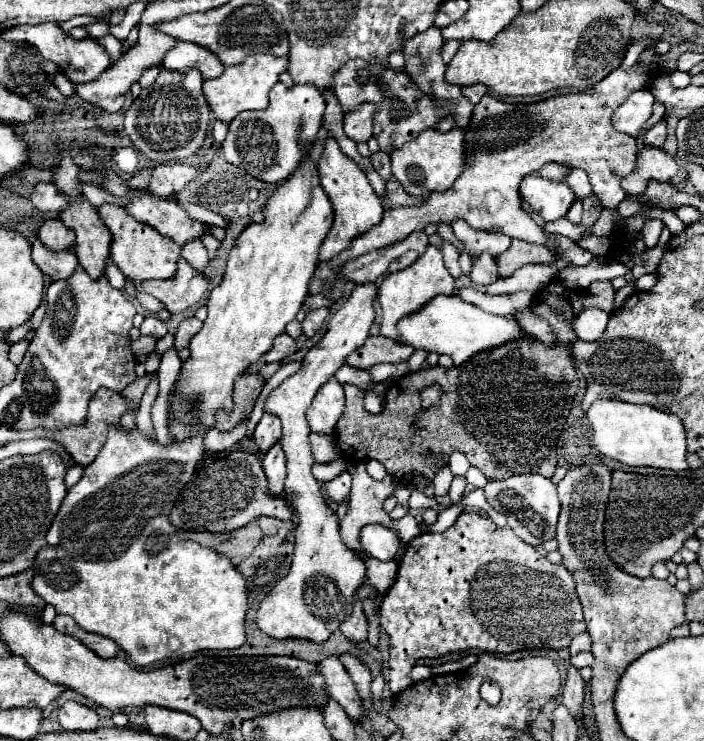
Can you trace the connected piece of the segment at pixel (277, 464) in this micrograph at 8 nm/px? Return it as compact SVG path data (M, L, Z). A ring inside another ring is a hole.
M280 444L272 446L268 454L262 458L262 468L268 480L268 496L280 496L284 492L284 474L286 474L286 462L284 462L284 450L280 450Z

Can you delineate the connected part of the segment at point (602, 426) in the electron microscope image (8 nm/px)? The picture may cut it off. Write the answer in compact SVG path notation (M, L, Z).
M600 400L586 412L594 428L594 446L600 454L626 466L650 466L668 470L688 470L686 430L674 414L664 414L652 406L636 406L620 400Z

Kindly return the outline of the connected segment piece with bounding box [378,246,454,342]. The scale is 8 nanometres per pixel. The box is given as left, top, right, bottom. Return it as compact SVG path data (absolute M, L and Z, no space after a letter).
M428 246L428 250L412 264L412 268L408 266L402 272L392 272L388 274L378 290L378 300L382 306L382 320L380 320L380 334L386 338L392 338L396 342L402 342L400 332L398 332L398 322L410 314L414 314L416 310L420 310L422 306L426 306L434 296L438 294L454 294L454 278L450 276L450 272L444 266L442 260L442 252L436 246Z

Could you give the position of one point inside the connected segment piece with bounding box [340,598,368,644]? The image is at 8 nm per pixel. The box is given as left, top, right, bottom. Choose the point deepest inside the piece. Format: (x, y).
(355, 628)

